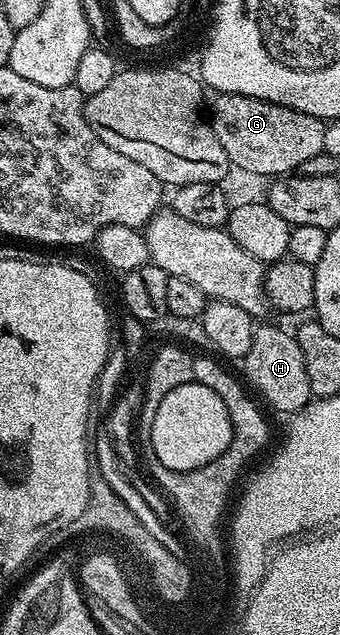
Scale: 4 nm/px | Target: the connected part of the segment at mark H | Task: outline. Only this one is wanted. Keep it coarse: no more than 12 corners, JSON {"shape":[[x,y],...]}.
{"shape":[[258,327],[248,387],[292,414],[313,391],[292,331]]}

